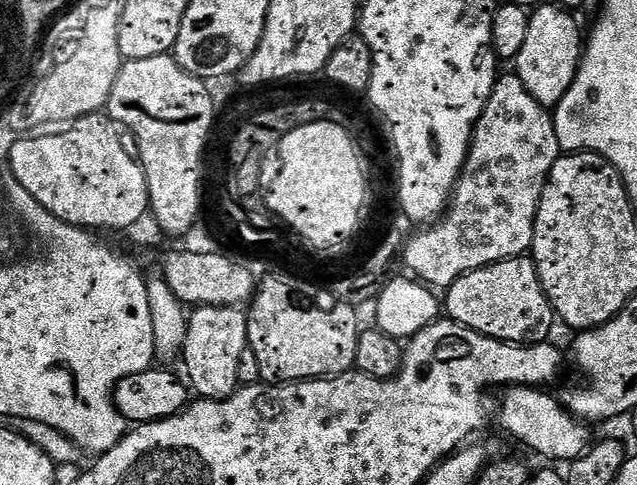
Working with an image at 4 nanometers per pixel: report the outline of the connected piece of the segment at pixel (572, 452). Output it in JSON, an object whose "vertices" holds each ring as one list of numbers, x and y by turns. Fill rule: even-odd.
{"vertices":[[507,386,502,389,503,397,499,400,499,424,515,440,520,440,531,452,544,456,547,460,570,462,582,456,593,443,593,437,586,423,578,416,572,416,558,399,550,396,550,391,539,386]]}

